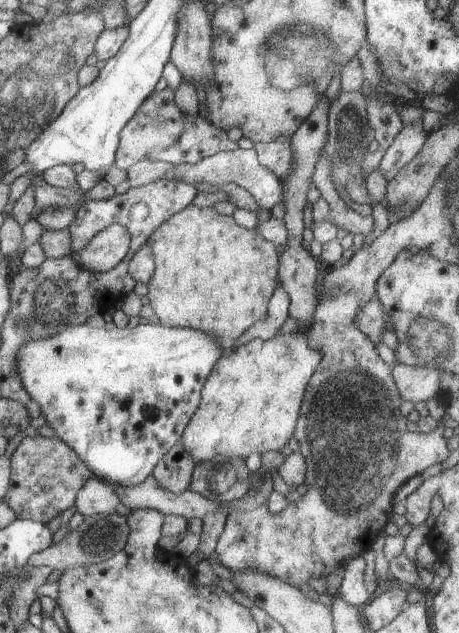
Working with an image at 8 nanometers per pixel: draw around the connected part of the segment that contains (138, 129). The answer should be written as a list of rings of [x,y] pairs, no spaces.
[[[166,87],[161,91],[153,91],[147,99],[144,100],[143,106],[133,116],[131,122],[124,127],[123,133],[120,135],[120,146],[116,152],[116,167],[121,170],[128,170],[136,162],[144,161],[165,161],[172,165],[180,164],[197,164],[205,157],[210,157],[221,151],[232,151],[238,148],[237,141],[231,141],[227,137],[225,129],[217,128],[211,124],[205,117],[201,115],[189,115],[182,110],[174,100],[174,90]]]

